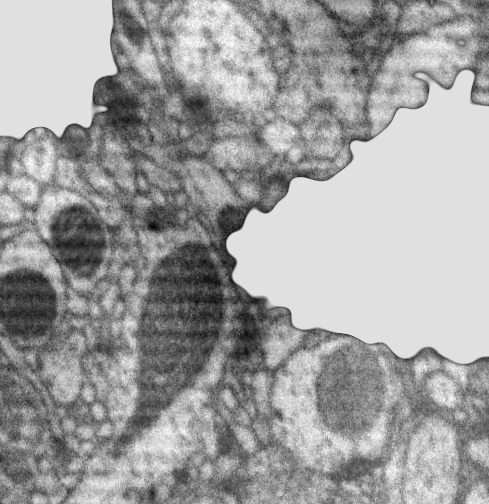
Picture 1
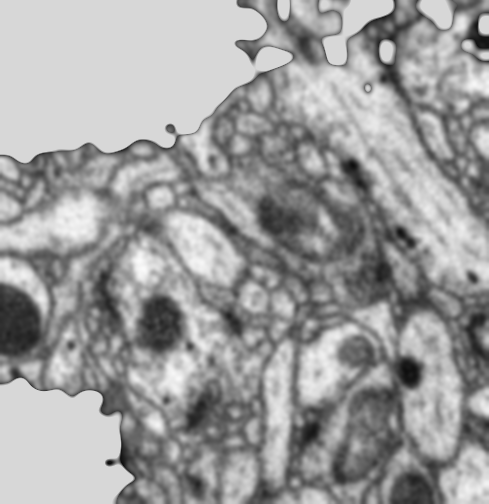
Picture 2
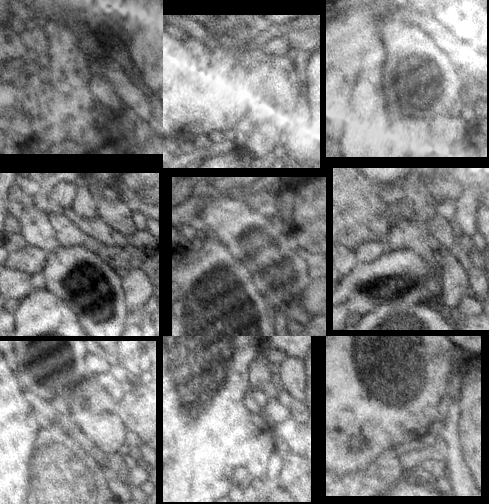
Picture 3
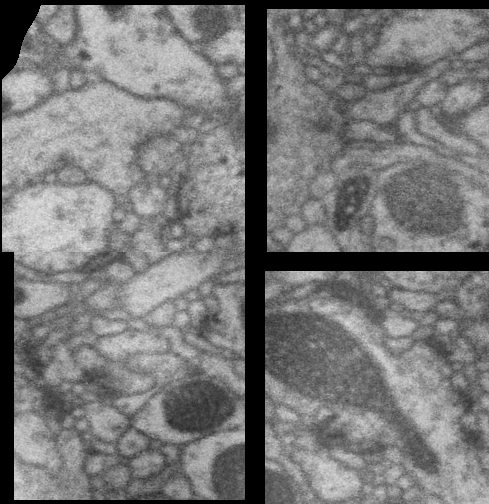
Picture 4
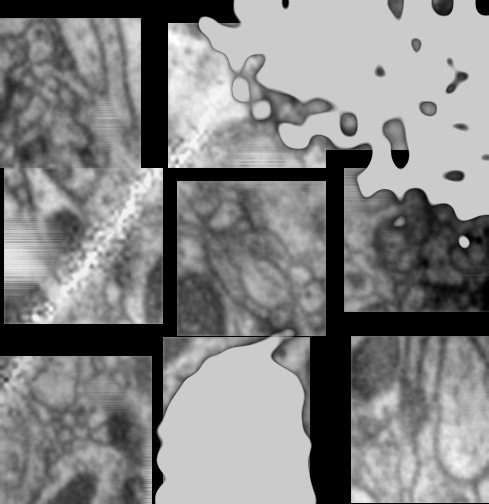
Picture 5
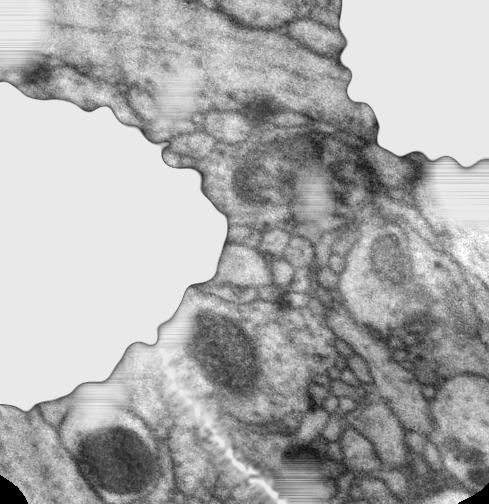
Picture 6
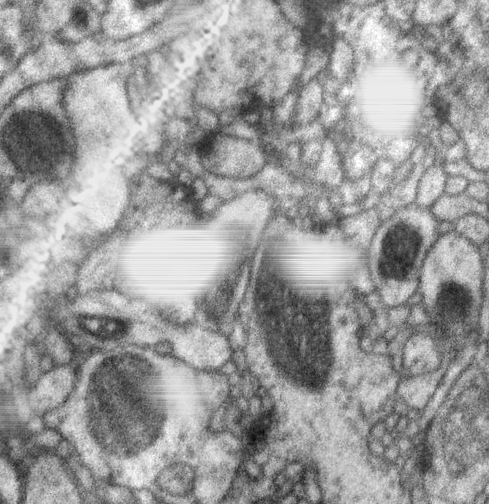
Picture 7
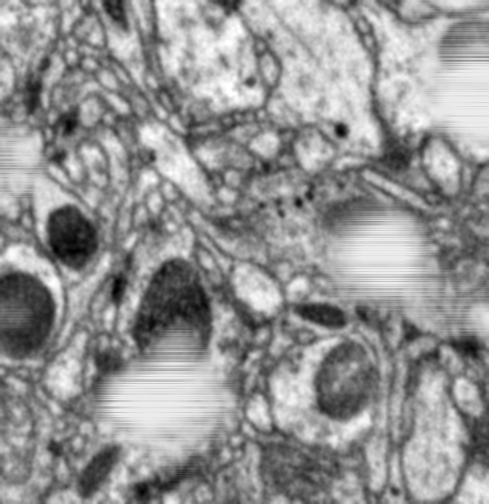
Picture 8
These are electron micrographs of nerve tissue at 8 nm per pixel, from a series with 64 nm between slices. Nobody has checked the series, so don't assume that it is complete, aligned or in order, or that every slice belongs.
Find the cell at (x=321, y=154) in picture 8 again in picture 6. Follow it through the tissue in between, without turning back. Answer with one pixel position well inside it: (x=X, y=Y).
(x=233, y=128)

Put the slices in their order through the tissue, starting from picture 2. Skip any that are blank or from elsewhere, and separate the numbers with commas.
2, 6, 5, 8, 4, 1, 3, 7

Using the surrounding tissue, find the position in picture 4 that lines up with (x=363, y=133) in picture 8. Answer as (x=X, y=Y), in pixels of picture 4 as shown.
(x=165, y=109)

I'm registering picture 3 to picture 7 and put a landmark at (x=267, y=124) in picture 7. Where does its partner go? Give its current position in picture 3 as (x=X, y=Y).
(x=188, y=146)

